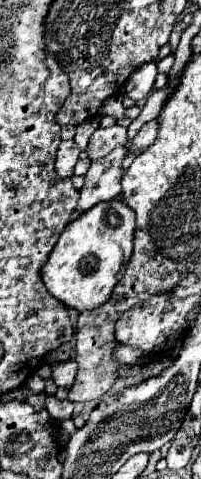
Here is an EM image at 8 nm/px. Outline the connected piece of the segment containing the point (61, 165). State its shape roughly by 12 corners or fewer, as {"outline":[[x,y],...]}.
{"outline":[[62,141],[56,155],[60,179],[72,175],[80,149],[74,141]]}

